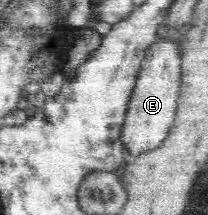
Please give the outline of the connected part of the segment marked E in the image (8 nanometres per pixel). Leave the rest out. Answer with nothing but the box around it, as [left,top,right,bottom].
[122,40,180,155]

